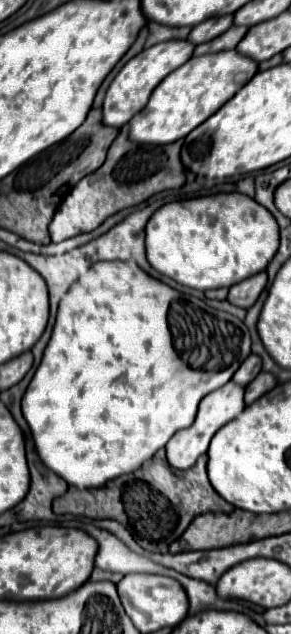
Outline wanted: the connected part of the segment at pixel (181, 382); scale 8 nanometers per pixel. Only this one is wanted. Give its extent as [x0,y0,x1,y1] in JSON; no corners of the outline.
[21,261,251,489]

